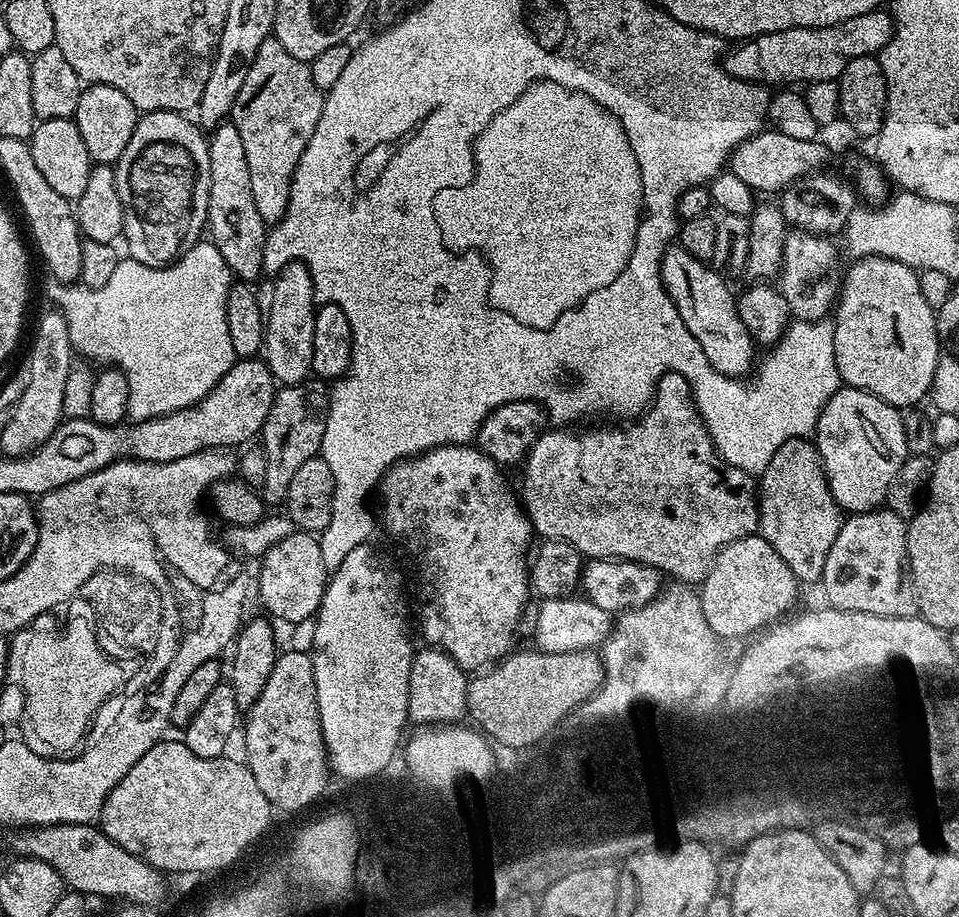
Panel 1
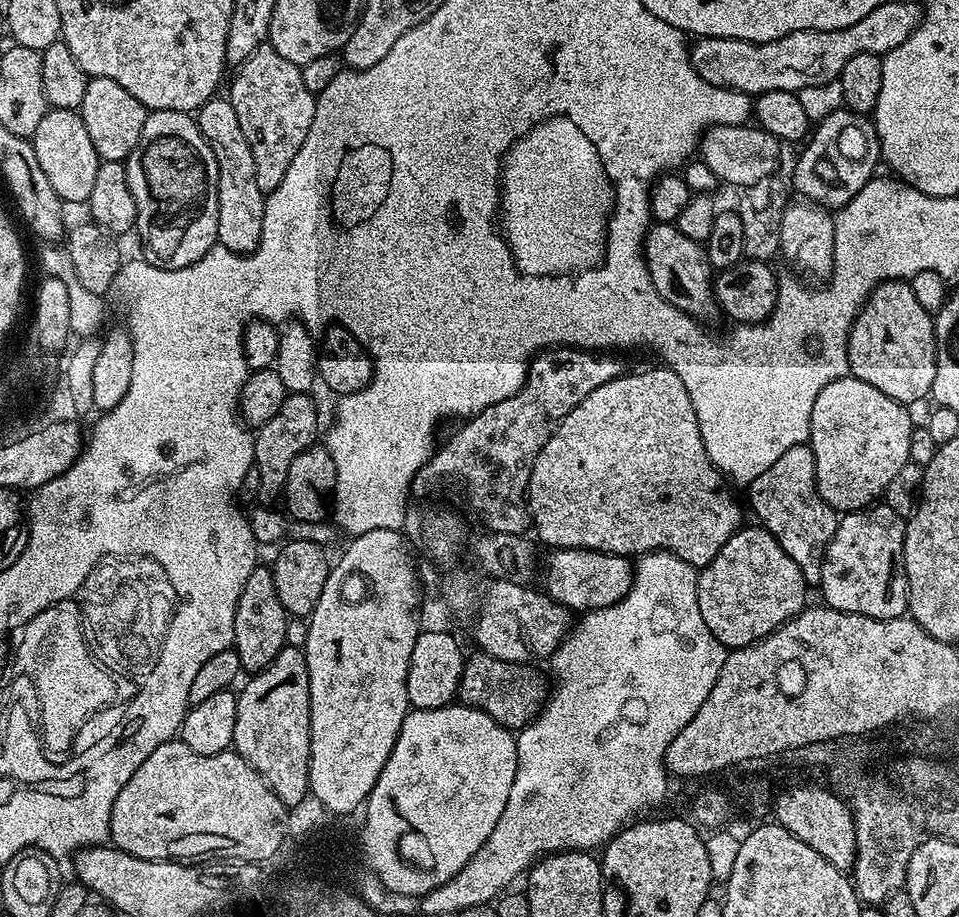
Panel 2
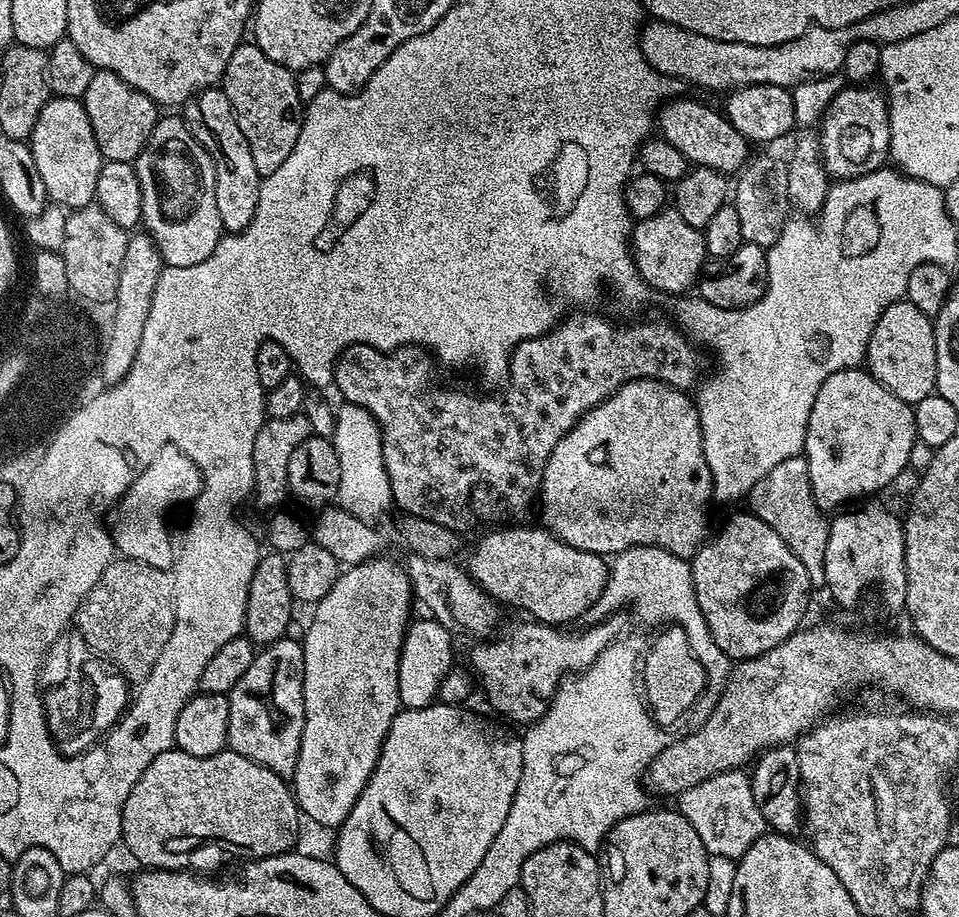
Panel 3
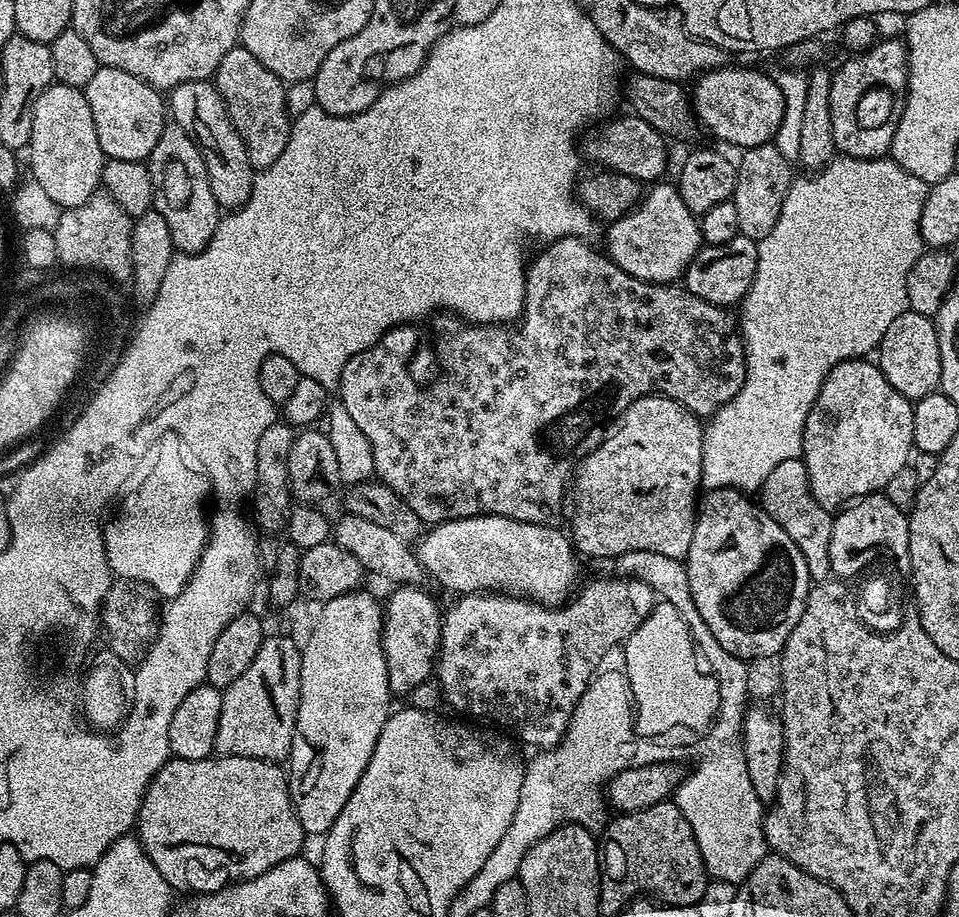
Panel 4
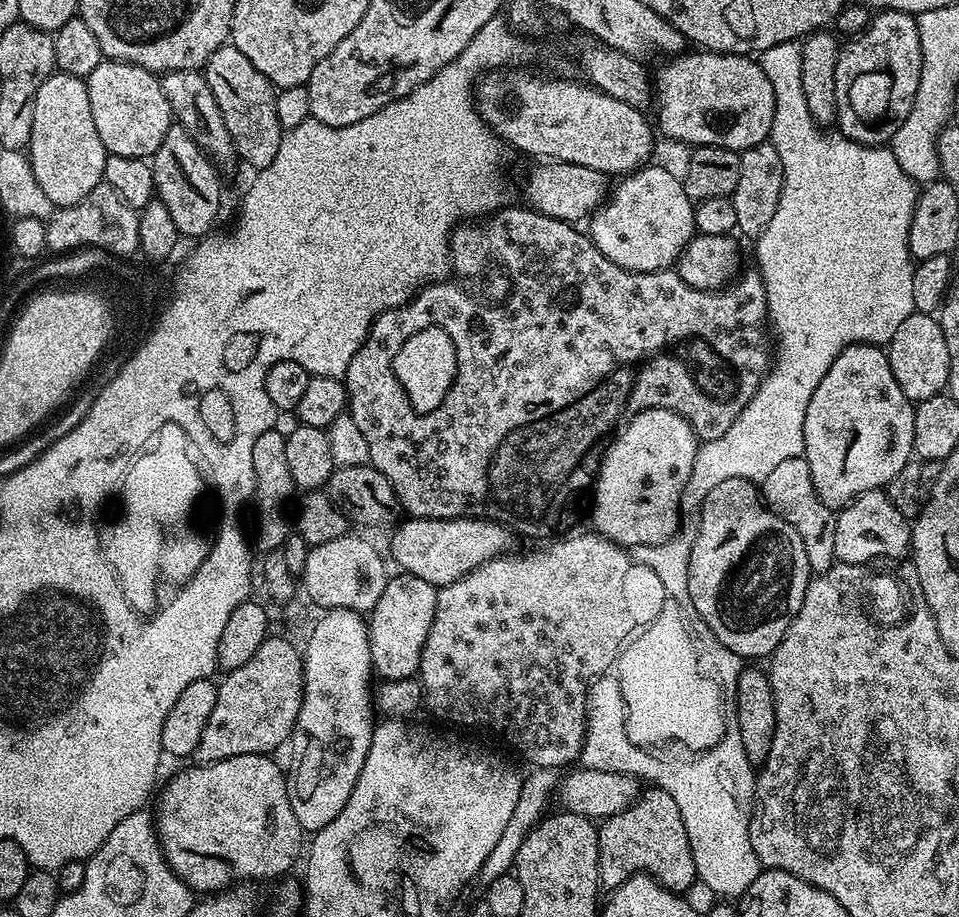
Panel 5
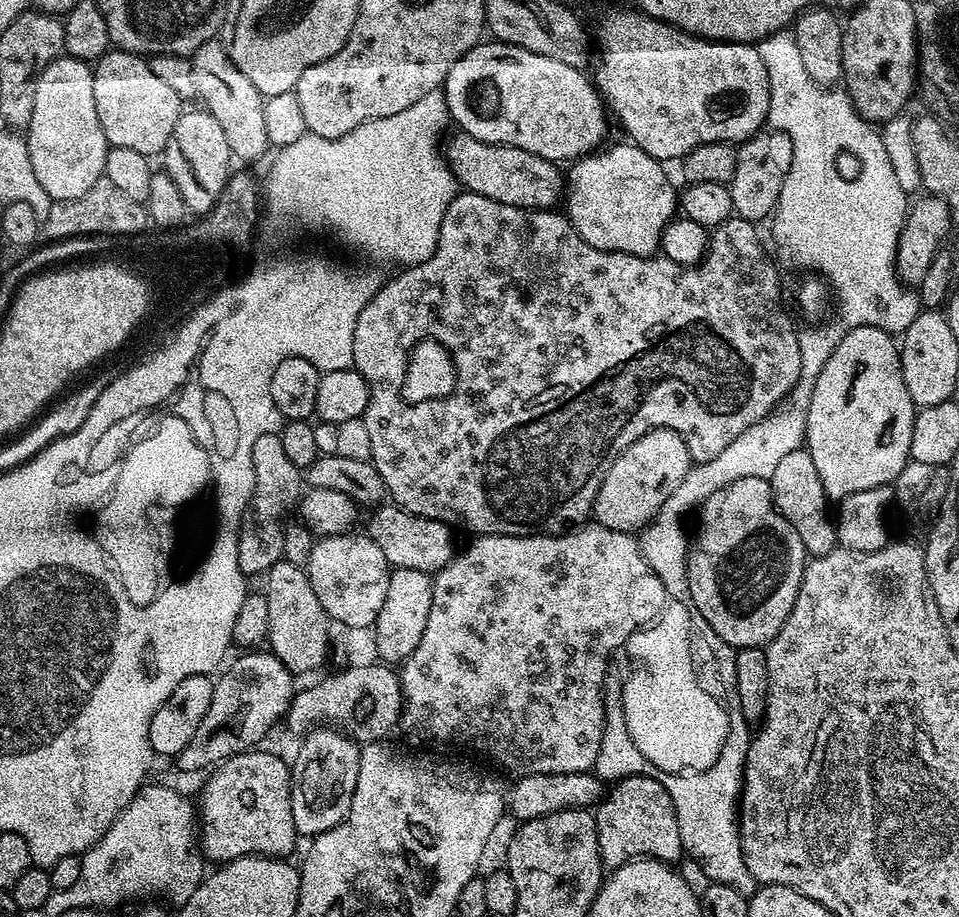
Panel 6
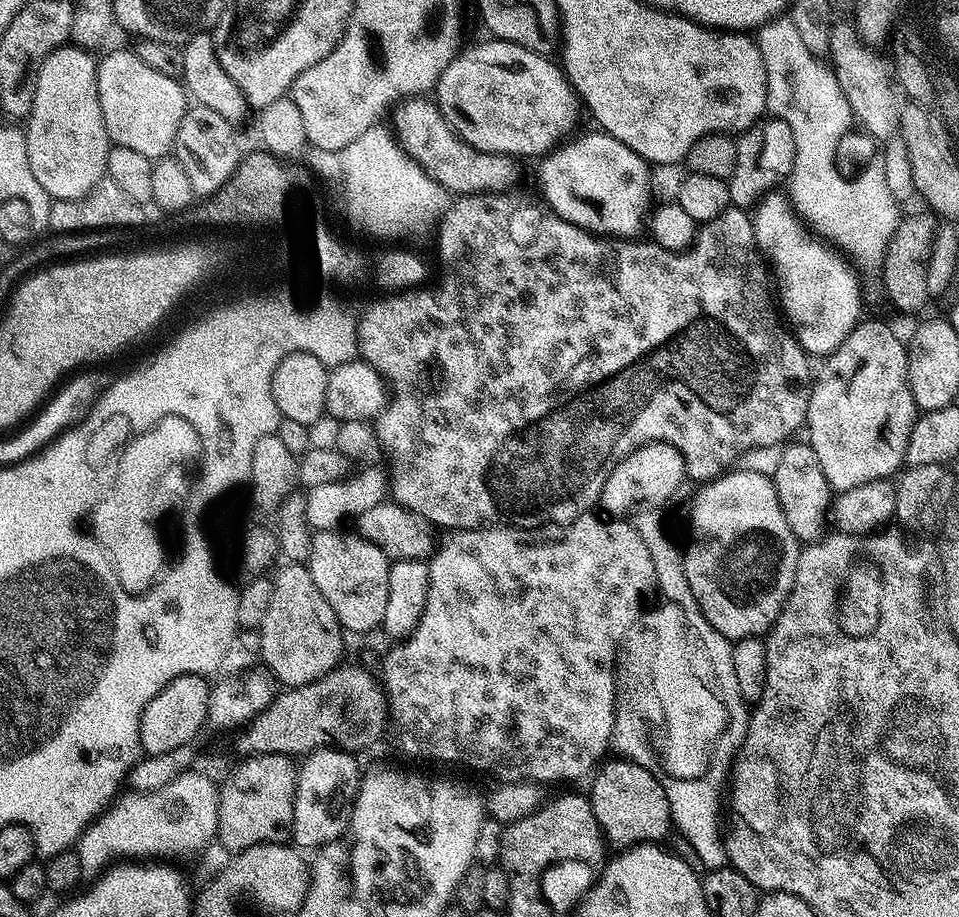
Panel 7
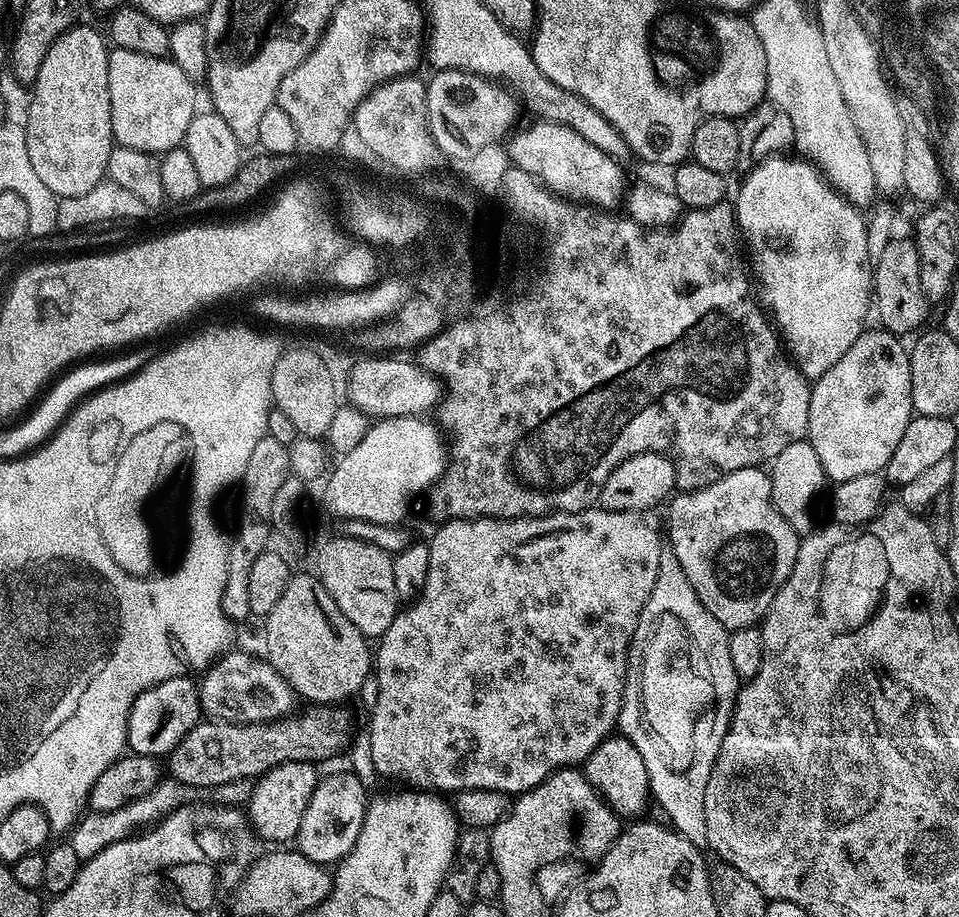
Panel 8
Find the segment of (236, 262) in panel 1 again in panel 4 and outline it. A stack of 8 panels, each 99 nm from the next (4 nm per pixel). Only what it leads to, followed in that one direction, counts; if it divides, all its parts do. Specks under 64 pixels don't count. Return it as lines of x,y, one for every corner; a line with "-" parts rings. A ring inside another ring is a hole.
211,79
182,82
177,88
167,93
166,108
170,113
171,123
181,128
199,146
202,158
206,162
206,174
210,178
210,194
214,194
217,205
224,210
235,210
243,206
252,193
254,169
246,154
246,146
230,118
226,102
216,89
215,83

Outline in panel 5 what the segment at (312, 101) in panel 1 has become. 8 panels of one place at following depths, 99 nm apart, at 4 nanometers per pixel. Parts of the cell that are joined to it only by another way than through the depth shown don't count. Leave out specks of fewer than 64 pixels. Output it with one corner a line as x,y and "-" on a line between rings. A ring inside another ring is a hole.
230,42
210,54
202,71
206,82
210,82
218,110
222,110
222,118
226,122
226,130
230,130
237,157
245,160
252,170
270,166
270,162
274,162
274,154
278,154
282,135
276,109
277,89
266,78
266,74
257,70
254,62
250,62
250,58
246,58
246,54
242,54
242,50

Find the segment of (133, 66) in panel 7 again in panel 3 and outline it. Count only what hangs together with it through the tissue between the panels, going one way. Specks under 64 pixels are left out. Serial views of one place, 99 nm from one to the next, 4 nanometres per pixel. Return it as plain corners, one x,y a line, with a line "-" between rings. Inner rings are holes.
98,70
94,78
90,78
90,87
86,90
82,103
90,118
101,157
114,162
135,162
158,119
158,106
153,100
134,90
134,86
122,82
118,74

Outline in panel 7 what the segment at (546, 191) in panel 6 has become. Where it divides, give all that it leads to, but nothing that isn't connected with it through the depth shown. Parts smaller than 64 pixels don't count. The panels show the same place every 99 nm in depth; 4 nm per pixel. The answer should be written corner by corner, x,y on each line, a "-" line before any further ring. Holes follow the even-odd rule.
409,96
395,105
391,131
401,148
424,167
424,172
456,196
498,194
512,184
513,161
496,152
480,152
460,139
440,112
435,99

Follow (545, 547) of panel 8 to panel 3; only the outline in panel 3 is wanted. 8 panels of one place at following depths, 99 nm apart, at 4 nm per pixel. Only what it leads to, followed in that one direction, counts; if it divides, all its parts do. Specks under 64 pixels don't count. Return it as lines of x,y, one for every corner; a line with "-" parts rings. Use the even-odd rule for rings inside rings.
613,614
599,622
592,622
596,624
581,632
568,632
572,630
539,622
516,624
508,629
505,627
495,638
473,643
476,645
468,656
472,663
471,675
480,679
484,696
494,711
501,712
506,719
521,726
534,724
546,714
554,694
569,674
583,672
609,646
621,639
620,631
624,628
622,617

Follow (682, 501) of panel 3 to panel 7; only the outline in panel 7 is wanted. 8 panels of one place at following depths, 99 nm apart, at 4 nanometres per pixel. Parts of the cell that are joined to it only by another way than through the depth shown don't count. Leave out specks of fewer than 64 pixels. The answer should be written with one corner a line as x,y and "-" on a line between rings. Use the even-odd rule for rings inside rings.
647,444
630,453
625,460
618,465
606,478
606,486
600,495
599,507
608,511
607,515
612,518
628,518
641,510
656,510
664,504
680,488
680,483
685,483
684,459
682,454
674,446
669,444

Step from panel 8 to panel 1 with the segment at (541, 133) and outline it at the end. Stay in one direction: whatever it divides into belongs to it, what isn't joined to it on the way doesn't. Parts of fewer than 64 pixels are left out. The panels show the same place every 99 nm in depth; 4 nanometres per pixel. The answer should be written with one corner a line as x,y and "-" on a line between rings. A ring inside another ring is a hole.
679,246
664,249
664,257
660,259
660,280
678,310
678,318
686,322
686,330
694,334
710,366
714,366
714,370
722,374
737,378
751,373
758,356
758,348
750,330
746,330
746,326
742,326
742,318
738,318
737,293
728,289
729,281
711,263
694,258
690,250

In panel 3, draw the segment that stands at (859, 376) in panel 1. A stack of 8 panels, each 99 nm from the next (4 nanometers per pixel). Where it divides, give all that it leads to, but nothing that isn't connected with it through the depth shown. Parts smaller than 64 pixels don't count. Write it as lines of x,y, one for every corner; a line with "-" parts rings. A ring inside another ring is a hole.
906,298
886,306
874,326
874,334
870,334
866,368
875,380
890,390
890,394
902,398
902,402
914,406
922,402
922,398
933,395
936,392
936,330
933,321

